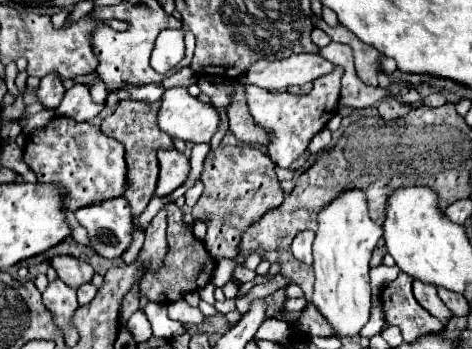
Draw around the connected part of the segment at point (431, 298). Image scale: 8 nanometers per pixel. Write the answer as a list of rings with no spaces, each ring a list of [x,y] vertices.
[[[414,280],[414,282],[412,282],[412,292],[414,292],[414,298],[418,300],[418,304],[422,304],[422,306],[424,306],[432,316],[436,316],[438,320],[444,322],[446,318],[452,316],[452,312],[440,302],[440,298],[438,298],[434,286],[430,286],[430,284],[426,284],[426,282]]]

